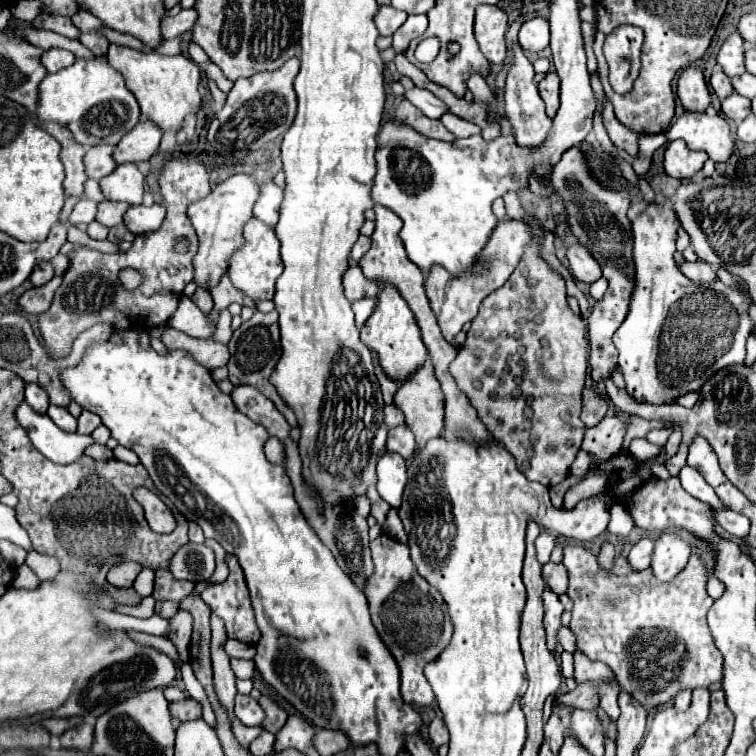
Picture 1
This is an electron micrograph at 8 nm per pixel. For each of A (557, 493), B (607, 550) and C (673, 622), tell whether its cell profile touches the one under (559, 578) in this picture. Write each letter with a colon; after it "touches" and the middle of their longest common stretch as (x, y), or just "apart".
A: apart
B: apart
C: touches (568, 575)

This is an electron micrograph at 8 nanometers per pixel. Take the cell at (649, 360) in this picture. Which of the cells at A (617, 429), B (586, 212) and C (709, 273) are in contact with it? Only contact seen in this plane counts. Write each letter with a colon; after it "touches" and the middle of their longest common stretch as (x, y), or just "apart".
A: apart
B: touches (630, 296)
C: touches (692, 279)

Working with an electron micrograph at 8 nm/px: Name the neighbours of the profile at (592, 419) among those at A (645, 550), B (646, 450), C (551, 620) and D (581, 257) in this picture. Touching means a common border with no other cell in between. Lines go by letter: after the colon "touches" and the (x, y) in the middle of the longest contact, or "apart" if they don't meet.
A: apart
B: apart
C: apart
D: apart

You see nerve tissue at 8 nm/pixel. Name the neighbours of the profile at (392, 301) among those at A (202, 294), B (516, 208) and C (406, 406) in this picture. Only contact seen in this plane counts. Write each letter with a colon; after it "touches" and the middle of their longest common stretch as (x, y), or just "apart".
A: apart
B: apart
C: touches (413, 371)

